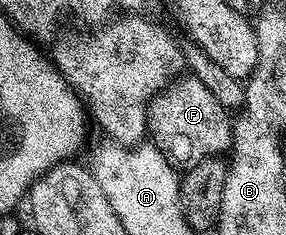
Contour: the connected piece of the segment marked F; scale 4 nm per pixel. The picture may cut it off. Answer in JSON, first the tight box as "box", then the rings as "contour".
{"box":[147,74,233,170],"contour":[[[185,74],[182,80],[174,79],[168,86],[162,88],[149,103],[147,136],[151,143],[169,159],[174,168],[188,170],[208,159],[209,156],[220,157],[228,153],[233,146],[233,125],[230,113],[221,105],[219,98],[215,98],[215,94],[211,94],[211,90],[207,90],[207,86],[203,86],[203,82],[199,82],[196,76]]]}

